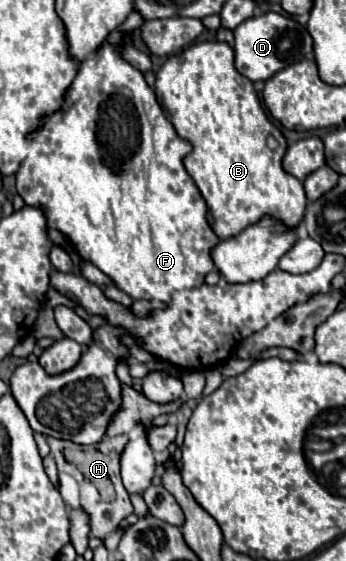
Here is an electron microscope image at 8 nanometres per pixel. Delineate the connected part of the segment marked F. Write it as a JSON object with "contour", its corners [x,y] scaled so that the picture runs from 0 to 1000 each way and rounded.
{"contour":[[[358,59],[353,73],[301,77],[277,94],[266,94],[260,102],[249,102],[225,116],[220,141],[208,144],[208,152],[185,166],[179,191],[168,198],[156,198],[150,205],[139,205],[116,230],[98,230],[98,234],[81,237],[87,266],[81,266],[75,287],[64,291],[64,301],[46,308],[46,340],[69,355],[75,365],[116,369],[116,376],[127,376],[139,408],[168,408],[173,415],[185,415],[202,426],[202,433],[214,437],[214,444],[225,447],[231,462],[272,469],[295,487],[306,487],[335,504],[341,515],[364,519],[387,533],[428,533],[428,537],[486,540],[503,522],[514,522],[526,515],[555,515],[555,512],[572,512],[572,508],[590,504],[595,487],[607,487],[618,480],[613,440],[624,440],[624,433],[636,433],[636,426],[607,408],[607,401],[595,394],[595,358],[590,358],[590,351],[578,348],[572,333],[561,330],[555,316],[538,308],[538,301],[526,294],[532,276],[543,276],[555,269],[555,258],[503,234],[497,219],[480,212],[462,184],[451,180],[445,162],[428,155],[416,134],[399,123],[387,123],[353,102],[353,84],[358,84],[358,77],[376,77],[376,73],[382,73],[382,62]]]}

